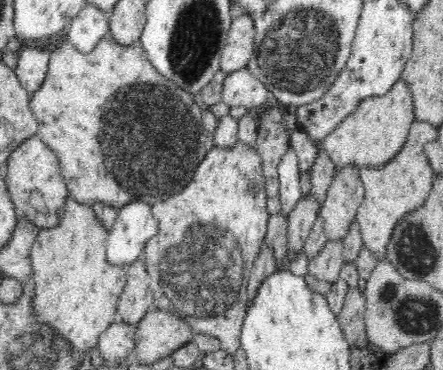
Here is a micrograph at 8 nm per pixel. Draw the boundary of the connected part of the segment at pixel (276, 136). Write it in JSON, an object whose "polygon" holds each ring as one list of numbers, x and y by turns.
{"polygon":[[281,105,266,110,259,117,261,122,257,127,257,151,262,158,265,190,267,193,266,216,281,212,279,200,279,175,278,165,282,156,290,149,288,133,281,123,284,113,288,110]]}

